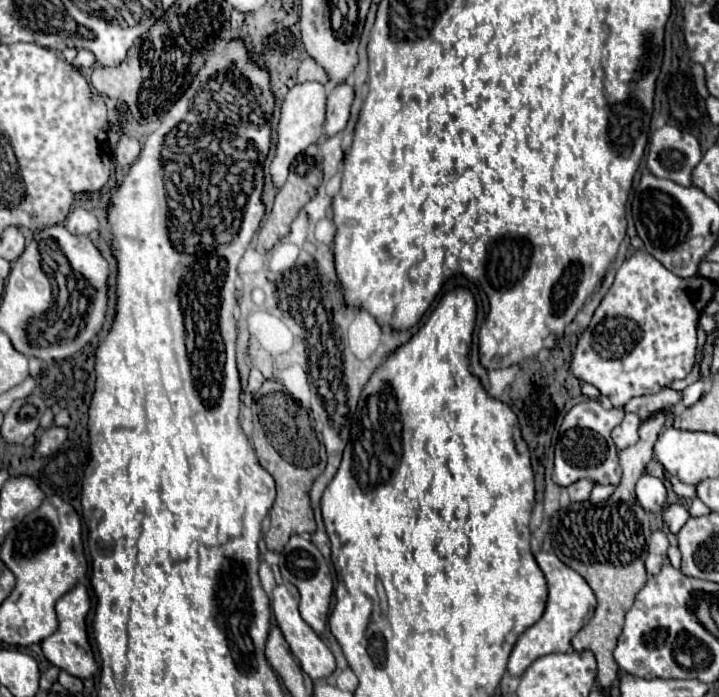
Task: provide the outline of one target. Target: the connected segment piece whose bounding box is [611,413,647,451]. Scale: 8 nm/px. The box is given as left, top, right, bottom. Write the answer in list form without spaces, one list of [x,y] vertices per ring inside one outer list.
[[[627,413],[625,419],[623,419],[623,423],[613,429],[611,437],[613,437],[613,441],[615,441],[615,445],[617,445],[619,451],[625,449],[625,447],[629,447],[629,445],[633,445],[639,439],[637,431],[639,431],[639,425],[643,425],[643,421],[647,421],[647,419],[639,417],[637,413]]]

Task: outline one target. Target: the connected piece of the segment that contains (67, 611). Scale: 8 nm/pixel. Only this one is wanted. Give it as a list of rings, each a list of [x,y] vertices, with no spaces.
[[[83,583],[75,585],[67,595],[63,595],[57,601],[55,609],[57,609],[57,617],[59,617],[59,629],[41,643],[43,653],[51,661],[51,665],[55,665],[79,679],[87,679],[97,671],[97,661],[93,657],[93,649],[89,643],[89,635],[87,635],[87,623],[85,623],[87,613],[91,609],[91,599],[89,599],[87,587]]]

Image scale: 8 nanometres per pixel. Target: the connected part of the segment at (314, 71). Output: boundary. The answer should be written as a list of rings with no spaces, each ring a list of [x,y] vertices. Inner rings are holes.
[[[307,57],[297,71],[297,83],[305,83],[305,81],[319,81],[323,85],[327,83],[327,73],[311,57]]]

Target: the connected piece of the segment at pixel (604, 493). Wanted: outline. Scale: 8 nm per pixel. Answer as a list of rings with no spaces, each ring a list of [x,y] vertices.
[[[596,485],[590,495],[589,500],[594,504],[594,505],[601,505],[603,501],[606,501],[613,491],[616,489],[615,486],[613,485],[606,485],[606,486],[601,486],[601,485]]]

